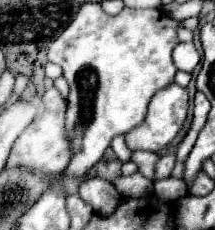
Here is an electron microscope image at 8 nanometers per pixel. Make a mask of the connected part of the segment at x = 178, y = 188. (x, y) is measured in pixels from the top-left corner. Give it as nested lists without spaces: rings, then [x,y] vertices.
[[[170,176],[170,178],[166,178],[166,180],[154,182],[153,193],[161,200],[174,202],[178,200],[178,198],[186,196],[186,194],[188,194],[188,188],[186,188],[186,182],[184,182],[184,180],[178,180],[178,178],[172,178],[172,176]]]

